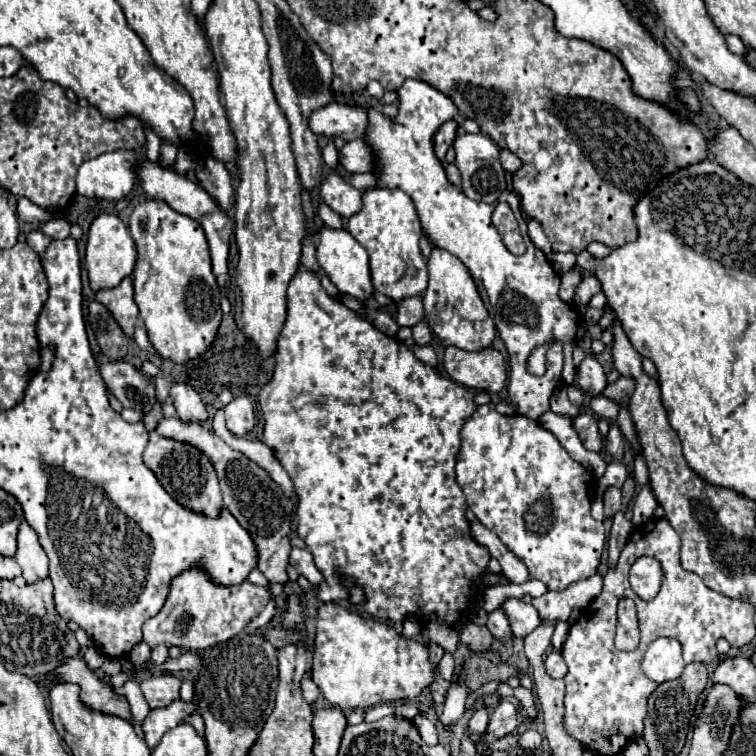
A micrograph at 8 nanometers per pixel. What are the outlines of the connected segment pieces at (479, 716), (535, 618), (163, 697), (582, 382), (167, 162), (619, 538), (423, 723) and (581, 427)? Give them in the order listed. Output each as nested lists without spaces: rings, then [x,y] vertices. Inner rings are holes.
[[[478,708],[468,722],[468,734],[482,734],[486,730],[486,726],[488,726],[488,710]]]
[[[506,598],[502,604],[502,610],[510,622],[512,634],[520,638],[526,638],[542,622],[536,608],[532,604],[526,604],[520,598]]]
[[[152,674],[140,682],[140,690],[150,708],[160,708],[180,696],[180,680],[170,674]]]
[[[590,350],[586,354],[586,358],[582,360],[582,364],[578,366],[578,386],[592,396],[600,396],[604,392],[604,388],[608,386],[606,374]]]
[[[162,142],[162,158],[160,158],[160,164],[164,168],[170,168],[172,166],[172,160],[176,160],[176,152],[178,148],[170,142]]]
[[[620,510],[620,512],[614,516],[614,520],[612,520],[612,530],[610,530],[610,538],[608,538],[608,566],[610,566],[610,568],[616,566],[618,556],[620,556],[620,552],[622,552],[622,548],[624,548],[628,536],[630,536],[632,528],[634,528],[632,522],[626,520],[624,512]]]
[[[418,714],[418,716],[414,716],[410,722],[412,722],[412,724],[416,726],[416,730],[420,732],[424,744],[428,744],[428,746],[438,744],[438,732],[436,732],[434,724],[432,724],[426,716],[420,716],[420,714]]]
[[[580,414],[574,418],[574,428],[584,442],[584,446],[592,452],[602,450],[602,434],[598,430],[598,420],[592,414]]]

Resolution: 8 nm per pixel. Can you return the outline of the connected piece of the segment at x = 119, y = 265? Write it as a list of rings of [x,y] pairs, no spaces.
[[[100,214],[88,232],[88,246],[86,246],[86,258],[84,258],[90,288],[94,292],[114,288],[122,282],[122,278],[130,276],[136,264],[136,244],[128,232],[128,226],[116,216],[116,214]]]

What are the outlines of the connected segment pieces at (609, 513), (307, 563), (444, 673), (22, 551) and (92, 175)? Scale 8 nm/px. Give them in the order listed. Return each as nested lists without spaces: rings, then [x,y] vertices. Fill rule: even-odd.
[[[608,488],[608,492],[604,492],[604,514],[606,514],[606,518],[612,518],[620,508],[622,508],[620,488]]]
[[[292,548],[292,554],[290,554],[290,564],[294,566],[294,570],[300,574],[300,576],[304,576],[304,578],[308,578],[314,586],[320,586],[322,582],[324,582],[324,576],[322,576],[322,572],[316,568],[316,564],[314,564],[314,558],[312,558],[312,554],[308,552],[308,550],[302,550],[302,548]]]
[[[445,651],[443,658],[437,666],[437,675],[446,681],[451,681],[454,674],[455,661],[452,657],[453,655],[451,653]]]
[[[26,520],[20,524],[18,532],[16,562],[22,566],[22,576],[26,578],[26,584],[34,584],[38,580],[48,578],[48,556],[42,550],[36,532],[32,532]]]
[[[116,150],[86,160],[76,174],[78,194],[116,202],[130,194],[136,182],[136,166],[140,162],[134,150]]]

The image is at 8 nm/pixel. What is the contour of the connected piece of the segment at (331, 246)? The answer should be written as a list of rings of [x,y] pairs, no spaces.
[[[322,226],[318,230],[318,246],[316,246],[316,258],[320,266],[326,270],[328,278],[336,284],[336,288],[342,294],[350,294],[358,300],[366,300],[372,296],[372,278],[368,268],[368,252],[366,248],[344,228],[334,230],[330,226]]]

